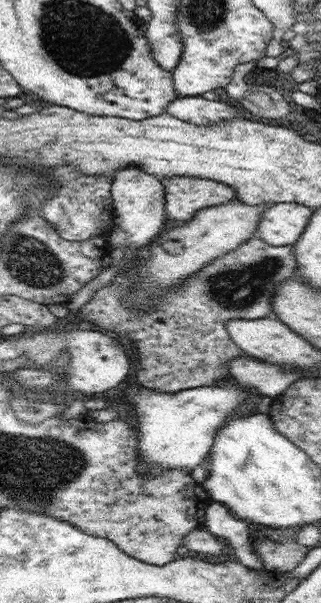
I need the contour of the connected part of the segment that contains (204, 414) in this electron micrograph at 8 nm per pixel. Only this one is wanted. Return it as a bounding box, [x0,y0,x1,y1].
[127,379,251,476]

